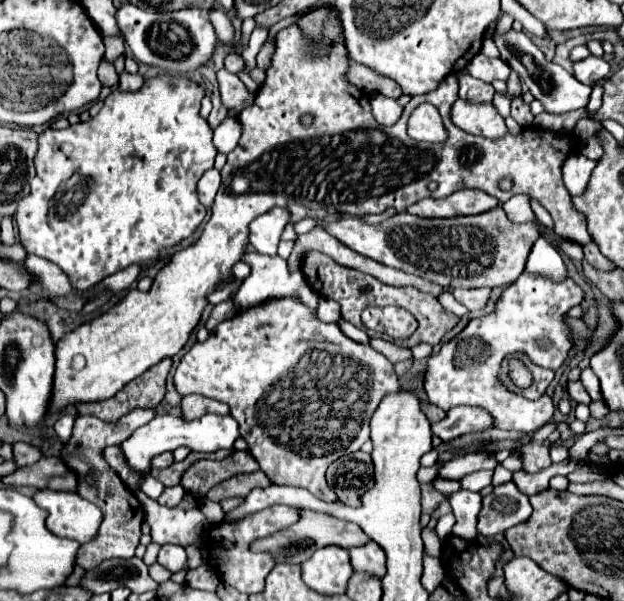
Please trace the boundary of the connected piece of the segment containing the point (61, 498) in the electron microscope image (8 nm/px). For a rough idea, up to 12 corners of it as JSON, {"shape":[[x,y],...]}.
{"shape":[[39,490],[47,528],[87,544],[101,512],[77,492]]}

